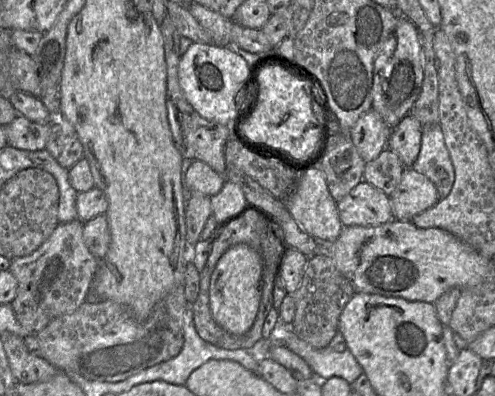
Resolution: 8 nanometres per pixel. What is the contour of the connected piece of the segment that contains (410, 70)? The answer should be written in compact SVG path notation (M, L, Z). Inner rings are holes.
M399 16L396 29L387 38L376 57L373 73L372 109L394 129L410 113L420 95L424 80L420 32L409 19Z

